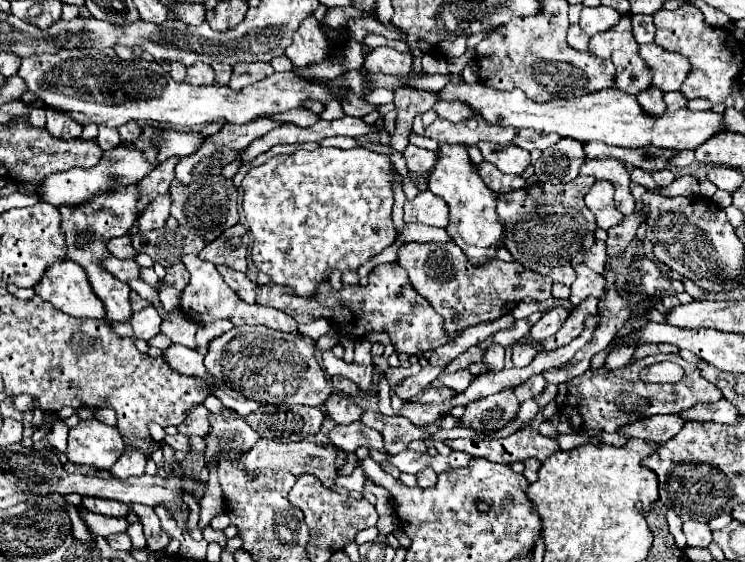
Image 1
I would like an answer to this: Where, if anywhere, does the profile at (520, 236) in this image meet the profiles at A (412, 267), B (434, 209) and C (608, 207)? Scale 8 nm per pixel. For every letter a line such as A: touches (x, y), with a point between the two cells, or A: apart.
A: touches (534, 270)
B: apart
C: touches (588, 207)

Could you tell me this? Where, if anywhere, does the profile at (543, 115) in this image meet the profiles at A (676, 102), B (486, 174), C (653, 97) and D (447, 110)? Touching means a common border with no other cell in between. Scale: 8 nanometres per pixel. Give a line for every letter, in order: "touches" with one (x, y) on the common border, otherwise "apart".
A: touches (676, 110)
B: apart
C: touches (645, 110)
D: touches (460, 102)

